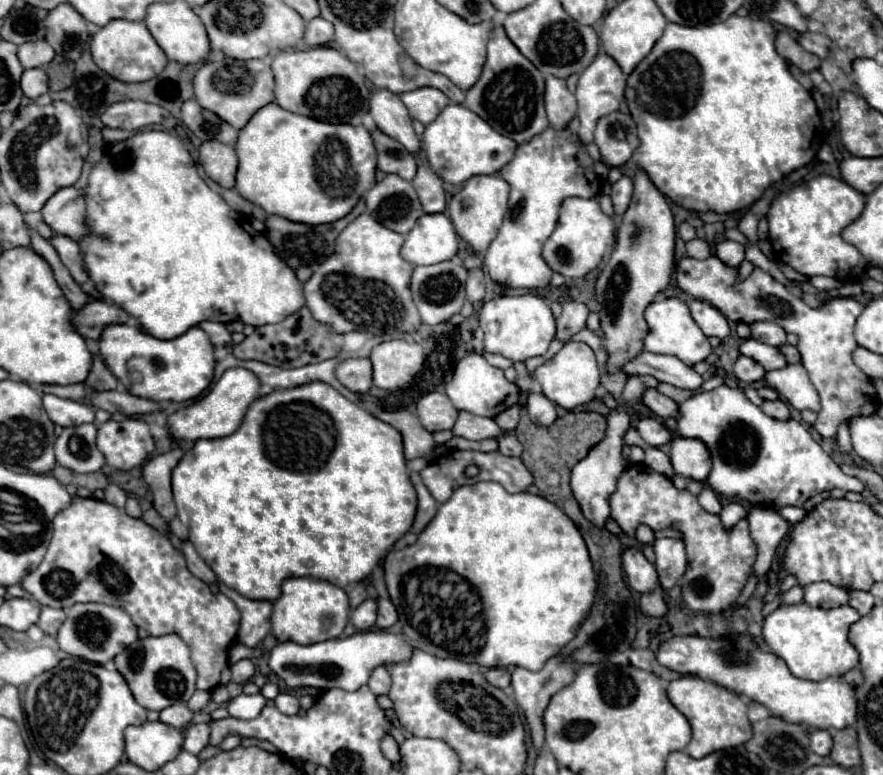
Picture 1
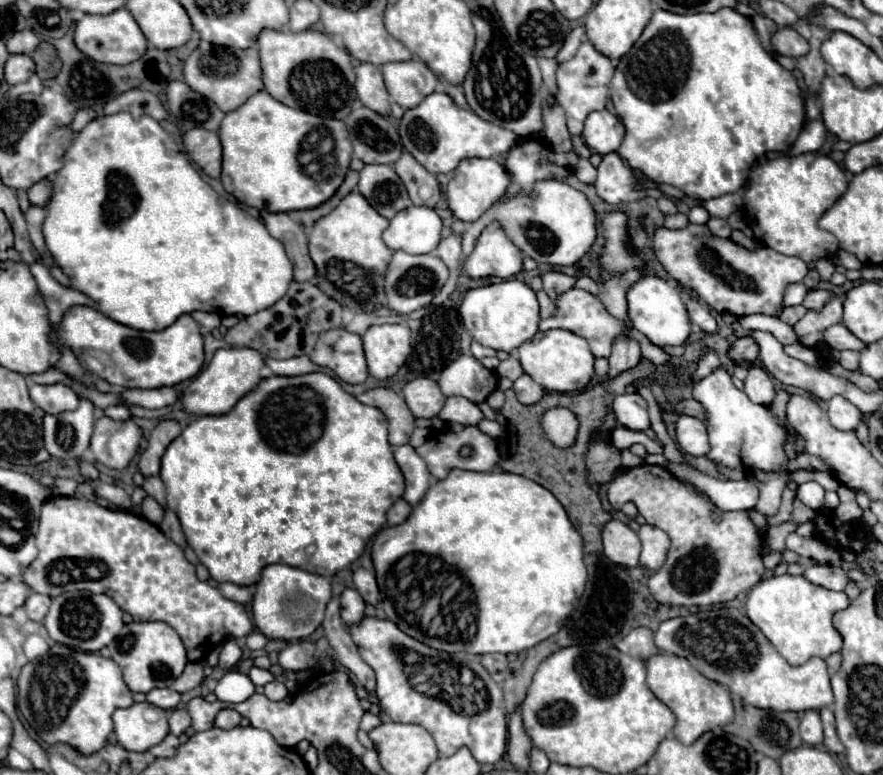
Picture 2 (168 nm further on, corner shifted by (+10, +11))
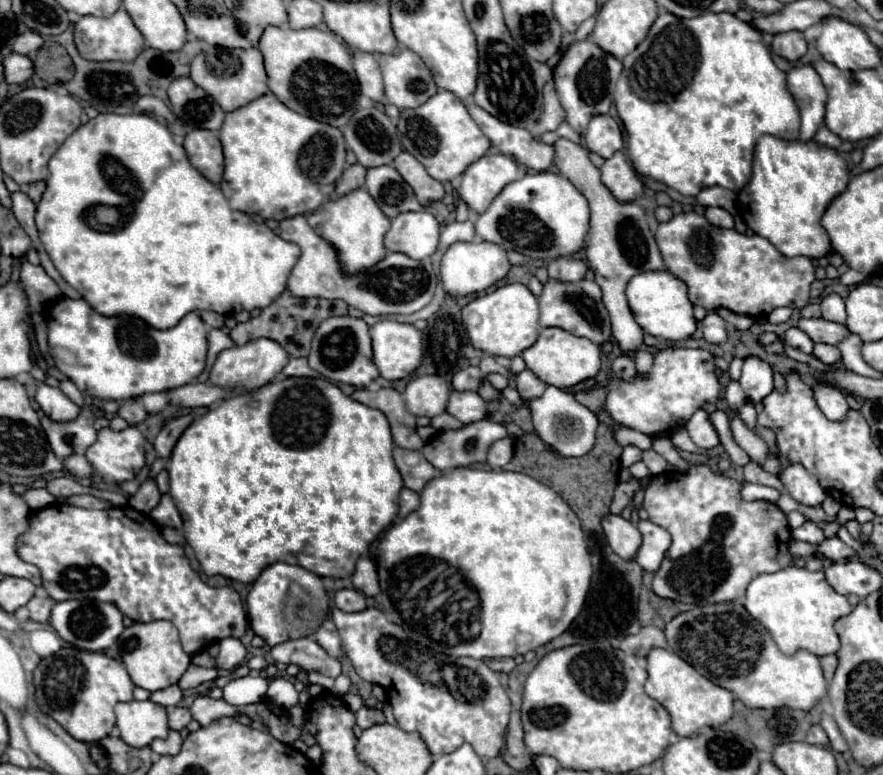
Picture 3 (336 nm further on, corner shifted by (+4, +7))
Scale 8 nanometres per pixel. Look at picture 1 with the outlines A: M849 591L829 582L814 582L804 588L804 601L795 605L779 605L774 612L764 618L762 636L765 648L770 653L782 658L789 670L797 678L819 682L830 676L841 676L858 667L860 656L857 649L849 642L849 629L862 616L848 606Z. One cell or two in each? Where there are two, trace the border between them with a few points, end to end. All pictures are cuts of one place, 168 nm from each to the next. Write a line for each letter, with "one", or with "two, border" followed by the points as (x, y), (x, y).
A: two, border (803, 601), (809, 605), (823, 608), (847, 604)

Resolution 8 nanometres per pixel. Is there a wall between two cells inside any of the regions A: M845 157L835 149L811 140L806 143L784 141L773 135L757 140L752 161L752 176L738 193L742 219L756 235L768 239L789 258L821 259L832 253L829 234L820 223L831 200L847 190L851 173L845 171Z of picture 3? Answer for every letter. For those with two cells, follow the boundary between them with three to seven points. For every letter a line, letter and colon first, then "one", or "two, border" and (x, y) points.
A: one

